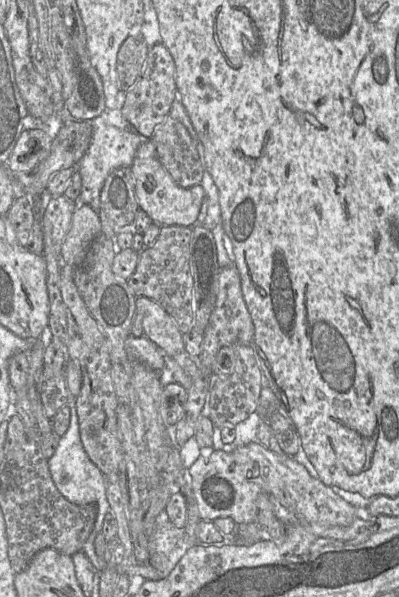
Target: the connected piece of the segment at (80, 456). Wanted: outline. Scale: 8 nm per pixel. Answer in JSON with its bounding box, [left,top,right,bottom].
[48,393,110,535]

